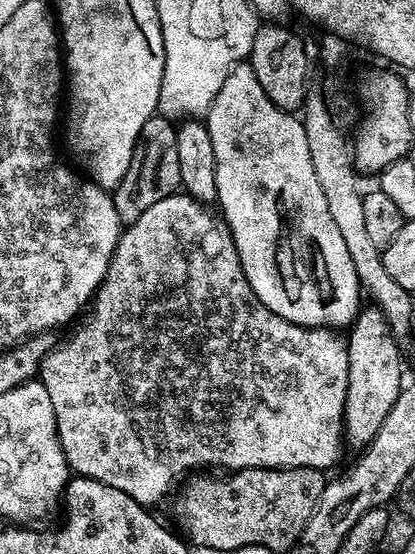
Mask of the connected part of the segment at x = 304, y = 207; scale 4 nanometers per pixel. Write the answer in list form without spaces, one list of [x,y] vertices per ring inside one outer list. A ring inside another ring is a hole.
[[[245,61],[237,62],[230,69],[204,121],[208,136],[212,136],[212,149],[216,151],[216,206],[232,232],[252,292],[256,292],[258,299],[276,316],[297,326],[349,327],[363,305],[364,291],[358,283],[356,264],[352,264],[352,256],[348,256],[348,248],[340,236],[340,228],[336,228],[336,220],[332,220],[332,212],[328,212],[324,188],[320,188],[320,180],[316,180],[301,117],[272,104],[268,92],[264,92],[260,80],[256,80],[256,72],[252,72],[249,61]]]

